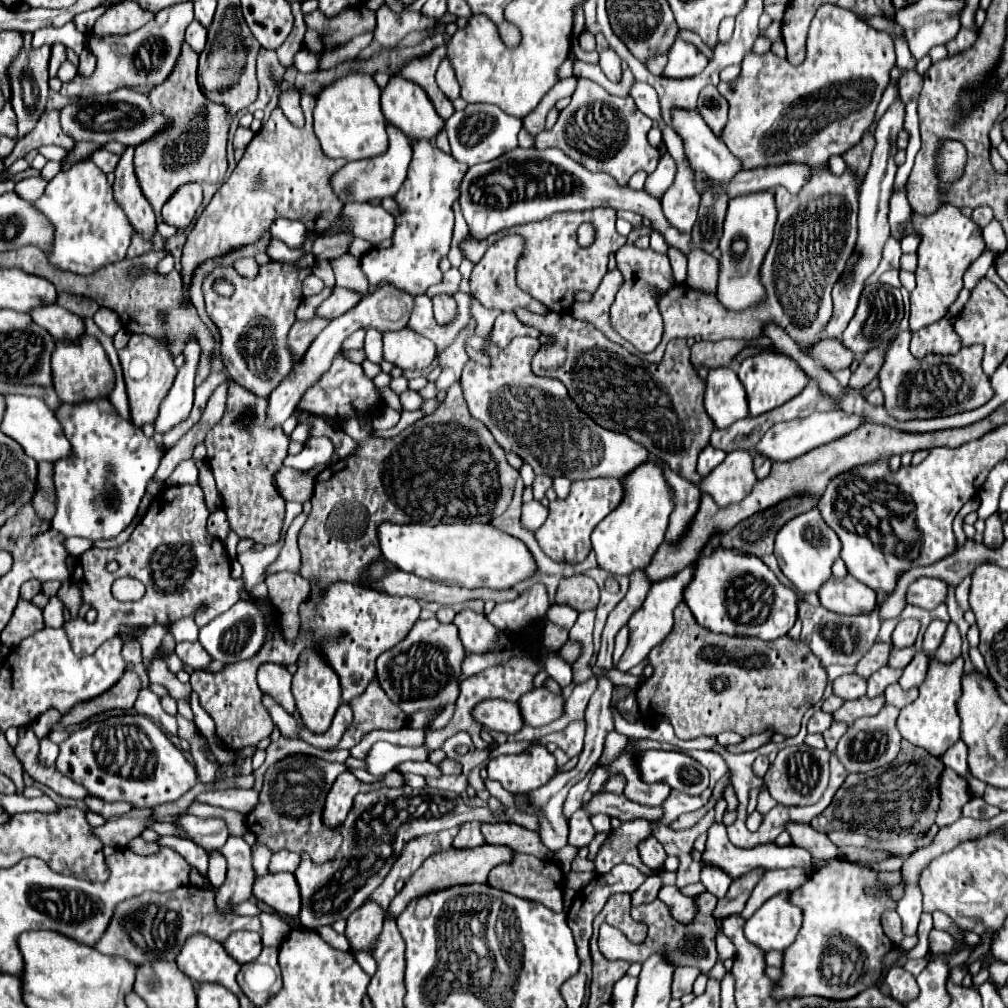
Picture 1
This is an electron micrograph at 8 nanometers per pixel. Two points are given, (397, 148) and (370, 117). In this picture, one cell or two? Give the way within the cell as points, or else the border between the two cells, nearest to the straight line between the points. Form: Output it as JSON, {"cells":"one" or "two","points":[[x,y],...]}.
{"cells":"two","points":[[347,162],[371,159],[385,153],[389,143],[386,133],[387,124]]}

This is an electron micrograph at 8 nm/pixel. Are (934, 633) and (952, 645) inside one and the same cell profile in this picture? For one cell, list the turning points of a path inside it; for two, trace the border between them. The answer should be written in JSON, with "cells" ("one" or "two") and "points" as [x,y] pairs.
{"cells":"two","points":[[933,657],[934,653],[938,650],[938,647],[940,647],[940,645],[942,644],[943,636],[945,635],[948,622]]}

